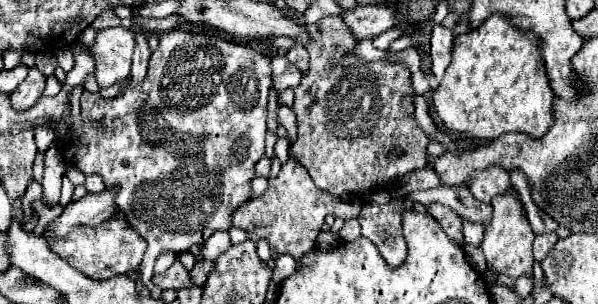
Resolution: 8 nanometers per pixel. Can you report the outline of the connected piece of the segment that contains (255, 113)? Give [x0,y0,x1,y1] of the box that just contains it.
[61,28,271,285]

